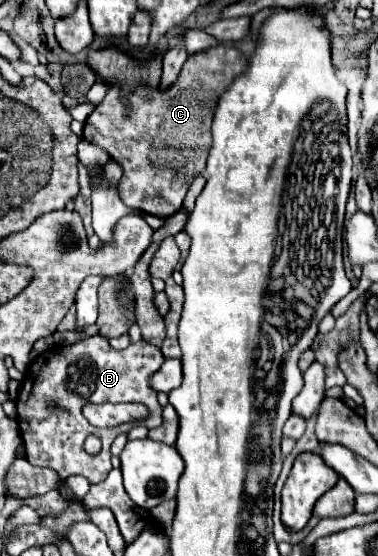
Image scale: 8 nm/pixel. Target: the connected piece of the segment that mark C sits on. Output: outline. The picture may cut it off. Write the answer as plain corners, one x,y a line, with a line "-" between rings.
221,45
191,53
177,81
165,91
141,83
131,95
121,97
119,85
109,89
105,99
89,115
83,137
89,143
103,147
115,161
123,163
119,195
125,205
155,217
171,217
181,209
189,185
205,169
211,147
211,121
215,109
205,109
205,97
221,95
245,67
245,57
241,57
235,47

